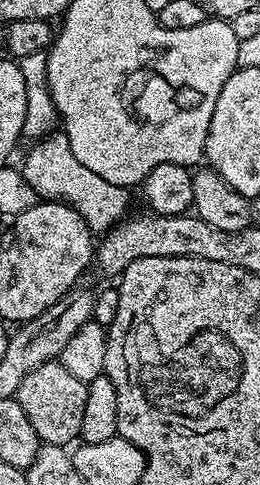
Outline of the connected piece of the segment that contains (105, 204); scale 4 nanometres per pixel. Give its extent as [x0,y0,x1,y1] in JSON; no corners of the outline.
[20,132,130,234]

